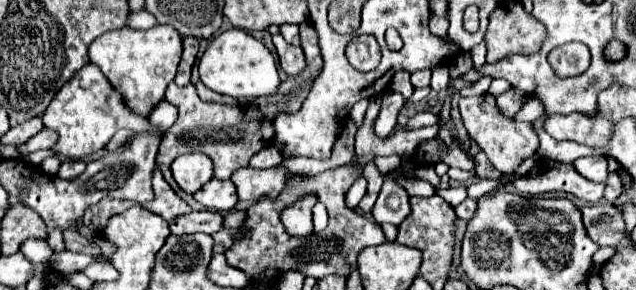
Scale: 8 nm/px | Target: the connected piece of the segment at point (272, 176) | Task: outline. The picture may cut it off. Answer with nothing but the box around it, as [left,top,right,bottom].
[232,166,308,200]

